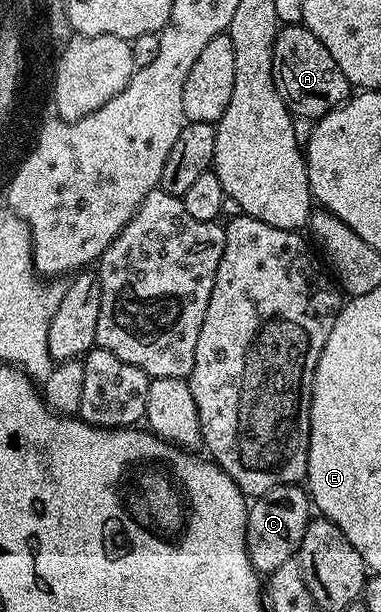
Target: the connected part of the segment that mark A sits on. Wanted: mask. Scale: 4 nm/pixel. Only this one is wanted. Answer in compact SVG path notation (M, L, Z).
M302 24L279 27L272 54L272 74L286 109L295 117L311 122L346 103L352 92L348 78L344 78L344 70L336 66L336 58L332 58L332 54L324 50L324 42Z

